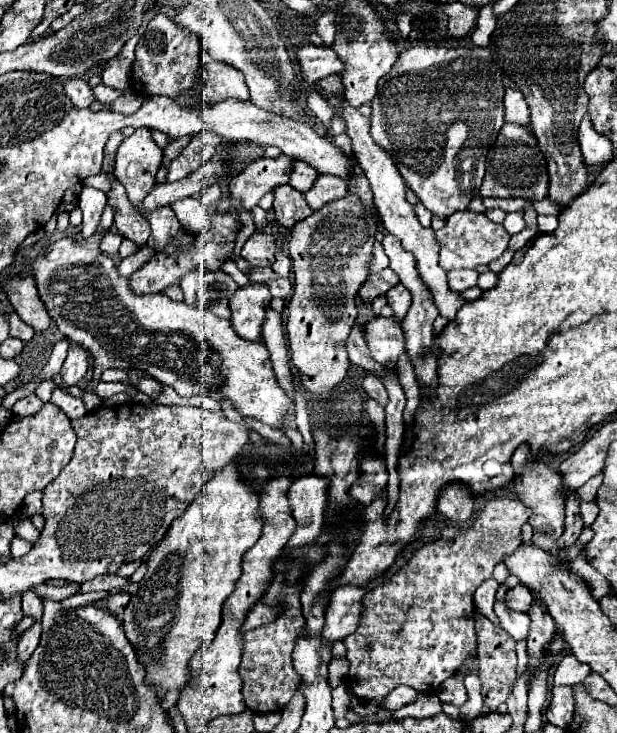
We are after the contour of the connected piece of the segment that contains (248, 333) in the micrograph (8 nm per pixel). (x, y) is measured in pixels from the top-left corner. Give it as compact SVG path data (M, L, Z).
M250 283L240 287L230 297L230 311L232 311L232 327L234 331L248 341L262 339L262 325L266 321L266 311L270 305L270 291L266 283Z

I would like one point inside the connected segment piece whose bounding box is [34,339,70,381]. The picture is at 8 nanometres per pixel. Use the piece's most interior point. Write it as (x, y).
(58, 355)

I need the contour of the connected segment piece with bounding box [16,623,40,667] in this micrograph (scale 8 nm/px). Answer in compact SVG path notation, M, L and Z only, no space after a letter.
M36 623L32 629L24 631L22 639L18 641L18 649L16 649L18 665L22 665L22 667L26 665L26 659L34 653L34 649L38 647L38 641L40 641L40 625Z

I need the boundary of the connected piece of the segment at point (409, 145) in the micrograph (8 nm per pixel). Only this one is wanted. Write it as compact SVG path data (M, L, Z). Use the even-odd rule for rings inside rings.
M412 45L406 51L400 53L396 65L392 67L392 71L388 75L384 75L378 83L378 93L372 99L372 127L370 127L370 135L372 139L386 149L400 175L404 177L406 185L416 193L416 197L420 199L420 203L438 219L448 219L452 213L456 211L464 211L468 209L470 201L474 197L478 197L480 193L480 185L482 185L482 177L484 177L484 163L486 163L486 153L490 149L490 145L494 143L500 127L504 125L504 105L502 105L502 97L504 97L504 83L502 83L502 69L494 63L490 51L486 47L432 47L432 45Z

